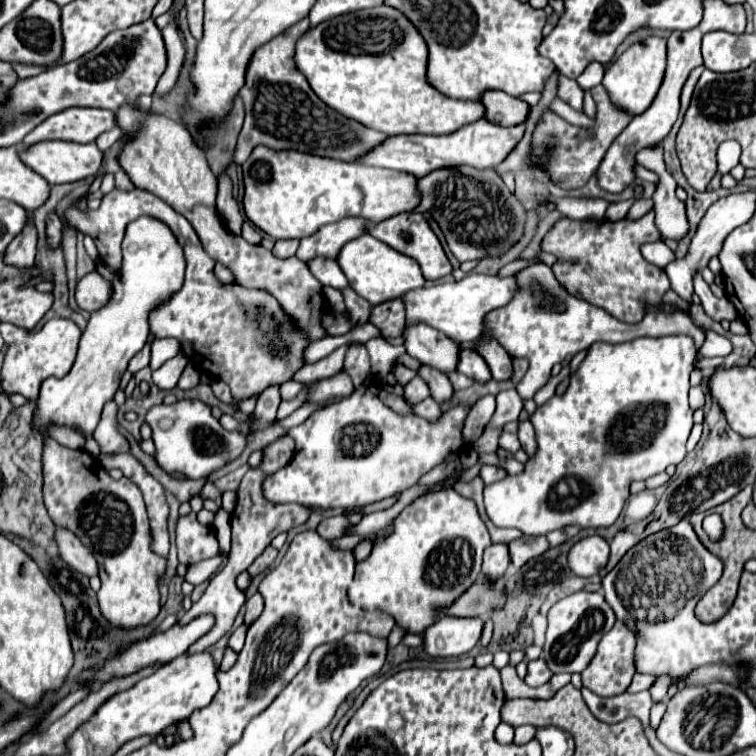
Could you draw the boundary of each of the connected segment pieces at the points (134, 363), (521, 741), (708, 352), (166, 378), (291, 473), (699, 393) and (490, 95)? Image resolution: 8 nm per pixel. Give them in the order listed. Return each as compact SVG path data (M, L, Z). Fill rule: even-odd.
M145 345L141 351L139 351L130 361L129 361L129 371L131 373L137 373L139 369L143 369L150 363L151 350L148 350L148 345Z
M517 727L515 729L515 739L513 743L515 745L525 745L527 741L531 741L535 735L535 727Z
M707 331L707 339L699 349L699 353L705 357L727 357L731 351L733 351L731 341L715 331Z
M181 353L173 359L169 359L167 363L163 363L157 371L153 371L153 383L159 387L159 389L165 389L165 391L171 391L177 387L177 381L183 373L187 365L187 357L183 357Z
M359 387L351 397L315 411L305 423L289 429L297 443L295 455L287 467L267 477L263 493L269 501L301 503L311 509L355 509L399 495L451 453L465 447L461 429L469 409L471 405L451 407L431 423L417 415L399 415L377 395L369 393L367 387ZM371 431L377 435L375 443L369 441Z
M691 387L691 391L689 391L689 405L691 405L691 409L693 409L693 411L695 411L695 409L701 409L703 403L705 403L705 393L703 393L703 389L701 389L701 387Z
M485 91L481 95L481 103L485 107L483 119L495 125L519 125L529 113L529 105L525 101L515 99L503 91Z

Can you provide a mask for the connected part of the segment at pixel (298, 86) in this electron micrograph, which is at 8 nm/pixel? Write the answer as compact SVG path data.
M303 19L255 51L251 65L247 69L245 85L239 91L245 103L245 123L233 153L235 163L241 165L249 157L253 145L267 145L271 149L297 149L319 157L357 161L389 137L385 133L363 127L361 123L351 121L345 115L337 113L335 109L327 107L309 89L307 79L299 71L295 71L293 65L295 41L307 29L309 21Z

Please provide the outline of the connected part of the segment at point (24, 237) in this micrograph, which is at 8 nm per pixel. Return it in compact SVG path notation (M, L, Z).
M31 221L31 225L19 237L15 237L15 241L11 241L11 245L5 249L3 263L17 269L33 267L35 249L37 249L37 231Z

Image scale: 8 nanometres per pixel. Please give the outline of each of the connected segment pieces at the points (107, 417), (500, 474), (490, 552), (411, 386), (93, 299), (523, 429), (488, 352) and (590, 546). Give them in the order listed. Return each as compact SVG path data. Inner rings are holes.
M107 401L103 407L101 421L93 433L95 441L101 447L101 453L105 455L117 455L117 453L127 453L129 443L125 441L123 435L119 435L119 425L117 425L117 405L115 401Z
M483 465L481 471L479 471L479 477L485 481L485 483L493 483L493 481L499 481L503 479L507 473L499 467L493 467L493 465Z
M497 543L485 549L485 557L483 557L483 573L487 577L491 577L491 581L499 581L507 567L509 567L511 559L509 559L509 551L505 543Z
M413 377L407 385L405 385L405 399L409 403L419 403L423 401L425 397L429 397L431 391L429 391L429 385L421 379L421 377Z
M97 271L77 281L75 301L81 309L95 311L107 303L107 297L111 297L111 281L105 281Z
M521 421L519 423L519 431L517 431L517 435L519 435L519 441L521 441L521 447L525 449L525 453L531 457L533 453L535 453L535 433L533 433L533 425L531 425L531 421Z
M481 339L475 345L475 351L485 359L495 381L505 381L511 377L511 373L513 373L511 357L495 339Z
M593 535L575 543L569 551L569 565L577 577L591 577L607 565L609 545L603 537Z

